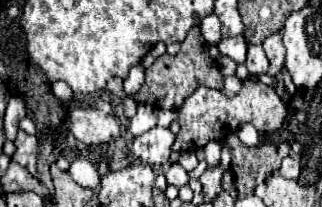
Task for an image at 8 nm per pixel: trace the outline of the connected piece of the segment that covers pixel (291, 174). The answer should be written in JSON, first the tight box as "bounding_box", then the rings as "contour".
{"bounding_box":[274,156,300,180],"contour":[[[288,156],[288,158],[282,160],[282,164],[280,164],[280,172],[278,170],[274,173],[282,174],[284,178],[292,178],[292,180],[296,180],[296,178],[300,176],[300,160]]]}

